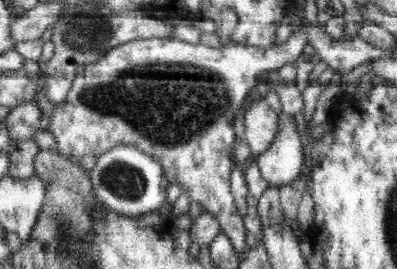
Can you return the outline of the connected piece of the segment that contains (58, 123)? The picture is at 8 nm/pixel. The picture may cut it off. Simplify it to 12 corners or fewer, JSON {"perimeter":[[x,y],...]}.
{"perimeter":[[145,38],[75,72],[43,127],[92,169],[158,159],[237,250],[242,104],[296,62],[285,43]]}

